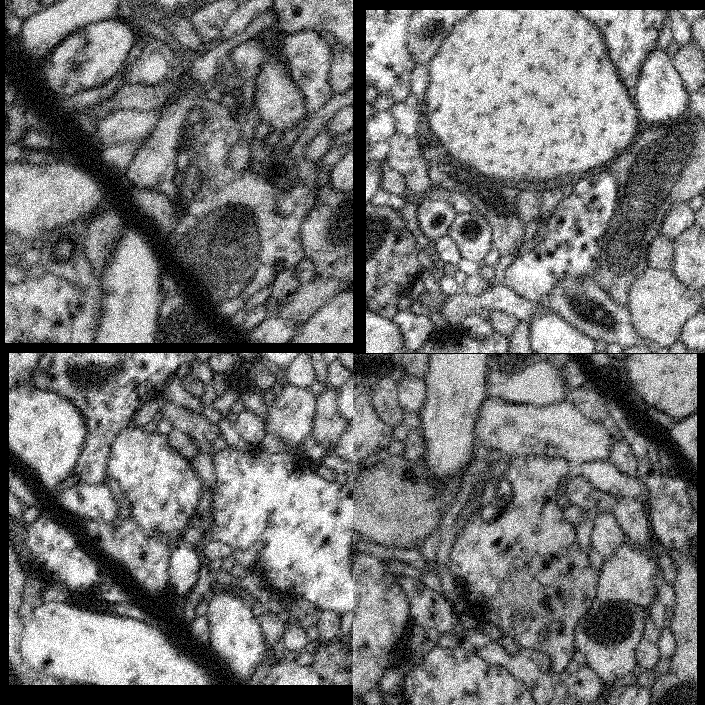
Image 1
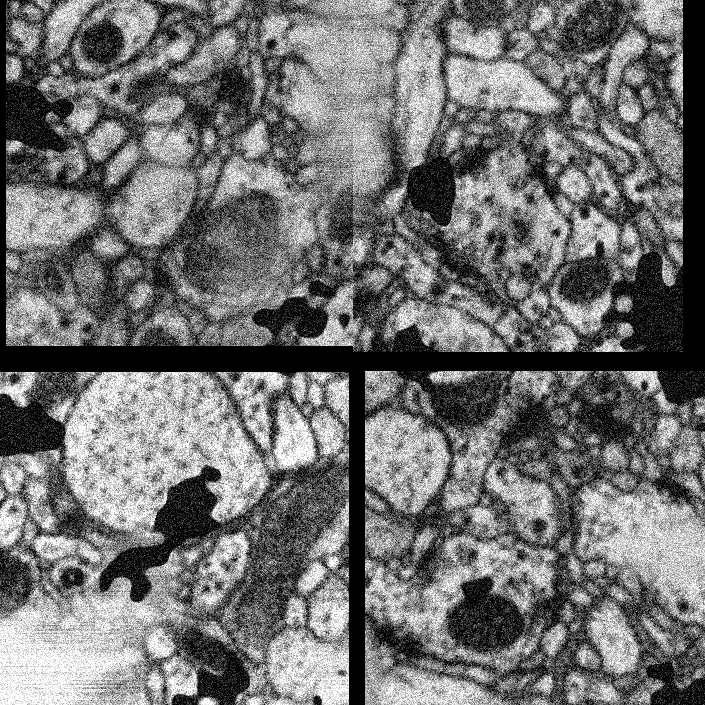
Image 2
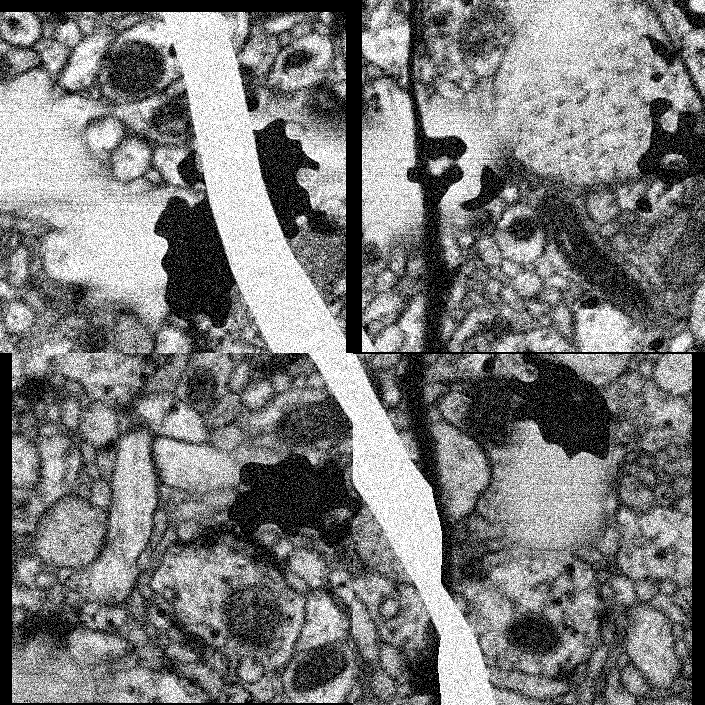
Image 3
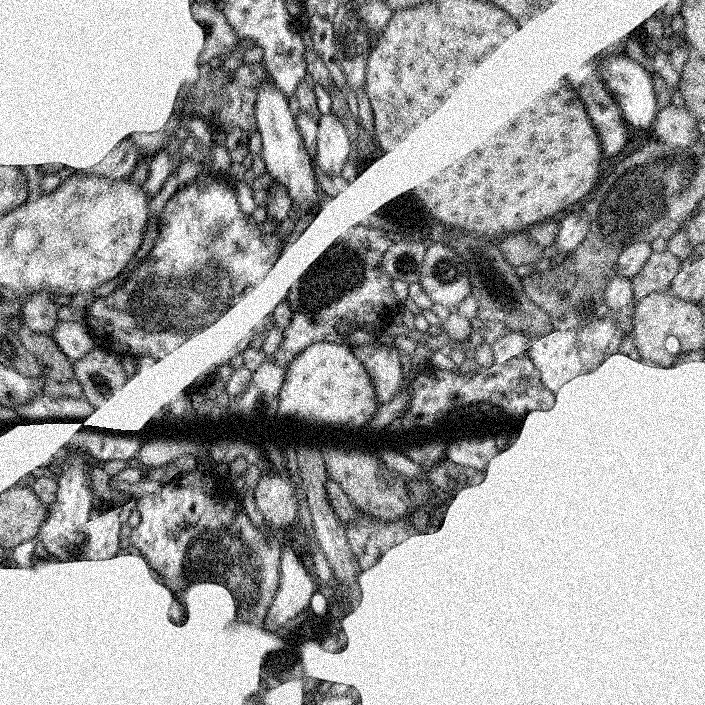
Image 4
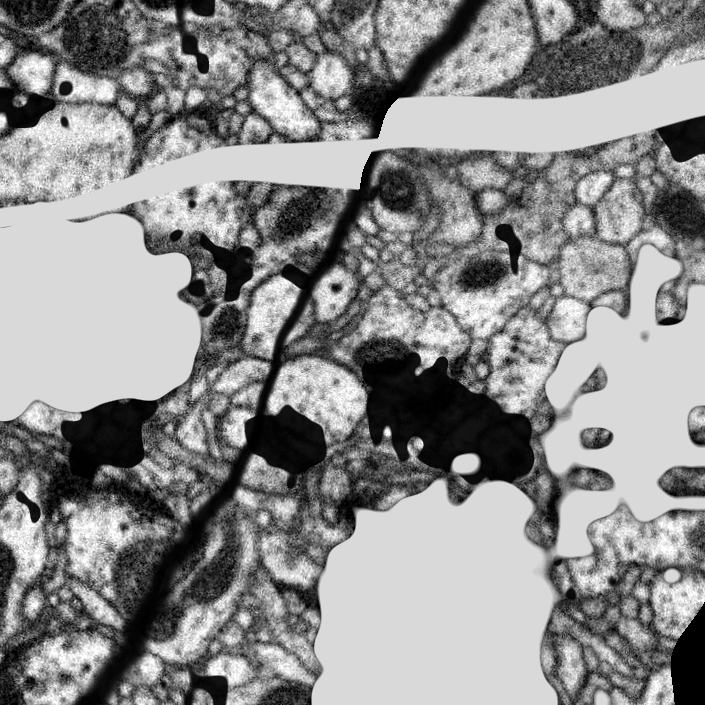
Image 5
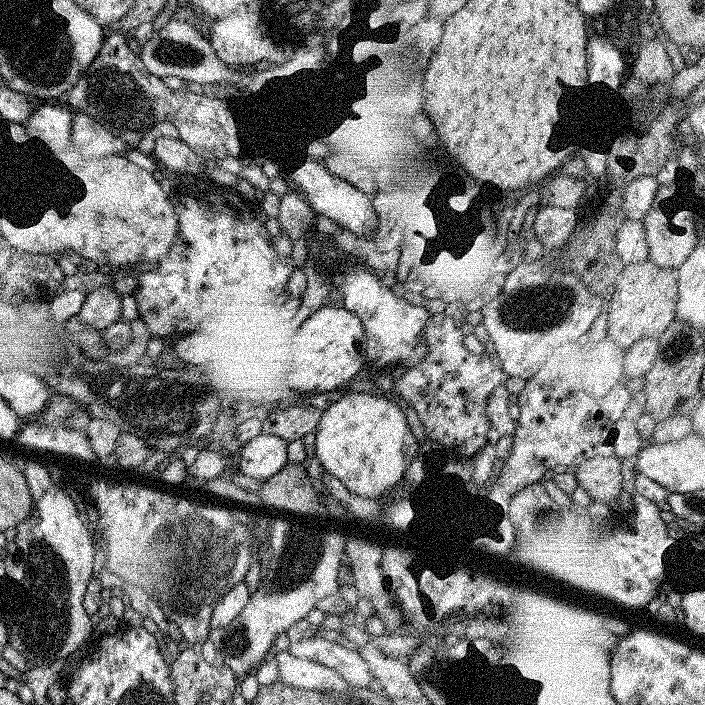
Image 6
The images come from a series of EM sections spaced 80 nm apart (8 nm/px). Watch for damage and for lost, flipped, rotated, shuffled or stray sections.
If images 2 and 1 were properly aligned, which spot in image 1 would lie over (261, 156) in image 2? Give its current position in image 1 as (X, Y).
(234, 174)

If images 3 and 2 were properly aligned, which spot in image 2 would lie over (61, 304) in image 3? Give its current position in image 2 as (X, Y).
(16, 261)

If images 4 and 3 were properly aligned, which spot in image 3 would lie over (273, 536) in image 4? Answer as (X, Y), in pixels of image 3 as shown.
(305, 587)

